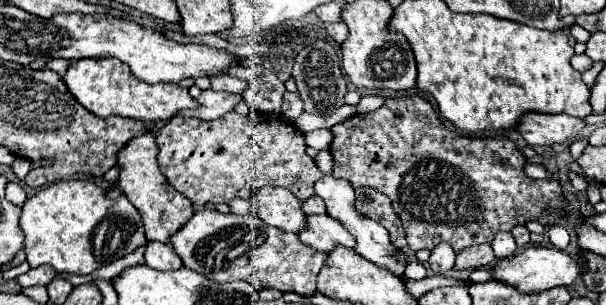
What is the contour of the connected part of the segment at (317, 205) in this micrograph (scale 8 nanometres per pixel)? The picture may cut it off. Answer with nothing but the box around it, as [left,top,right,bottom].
[303,195,325,215]

